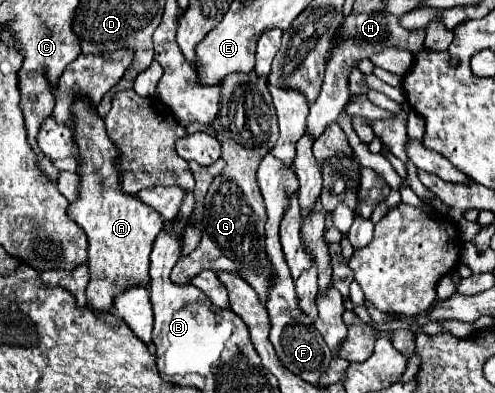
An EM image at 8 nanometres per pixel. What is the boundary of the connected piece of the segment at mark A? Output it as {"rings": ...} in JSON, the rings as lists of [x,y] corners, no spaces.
{"rings":[[[76,98],[72,104],[72,122],[74,122],[74,138],[80,150],[82,162],[78,164],[78,200],[70,202],[68,216],[82,226],[88,236],[88,268],[90,282],[86,288],[88,304],[96,310],[110,310],[112,298],[128,290],[132,286],[148,284],[148,268],[150,268],[150,252],[154,238],[164,228],[164,218],[148,204],[140,202],[136,196],[128,196],[120,188],[120,172],[116,168],[116,160],[120,156],[118,148],[112,144],[104,130],[102,118],[94,112],[88,98]]]}

